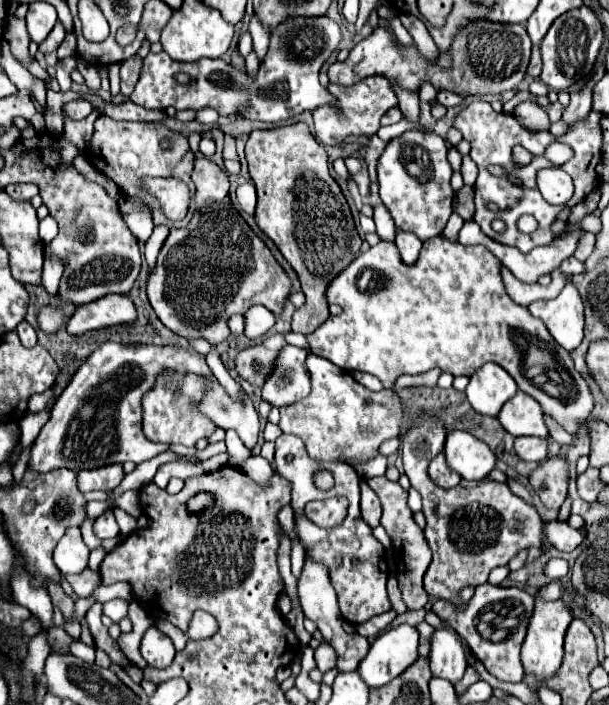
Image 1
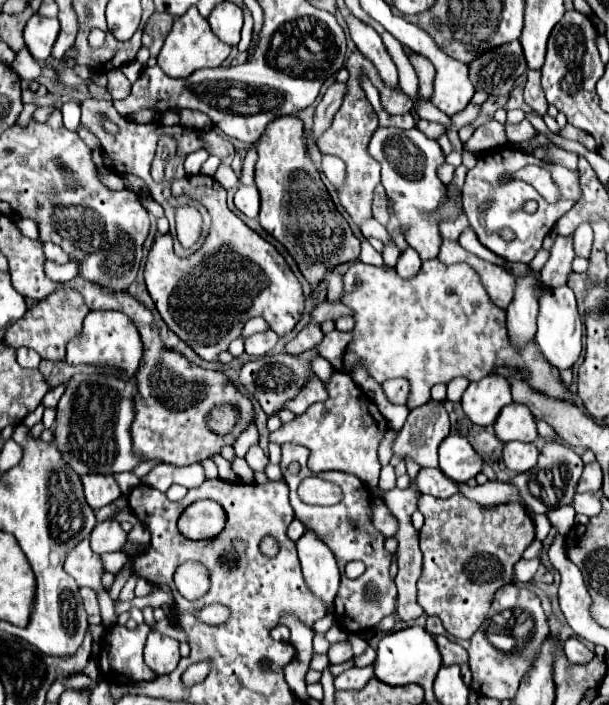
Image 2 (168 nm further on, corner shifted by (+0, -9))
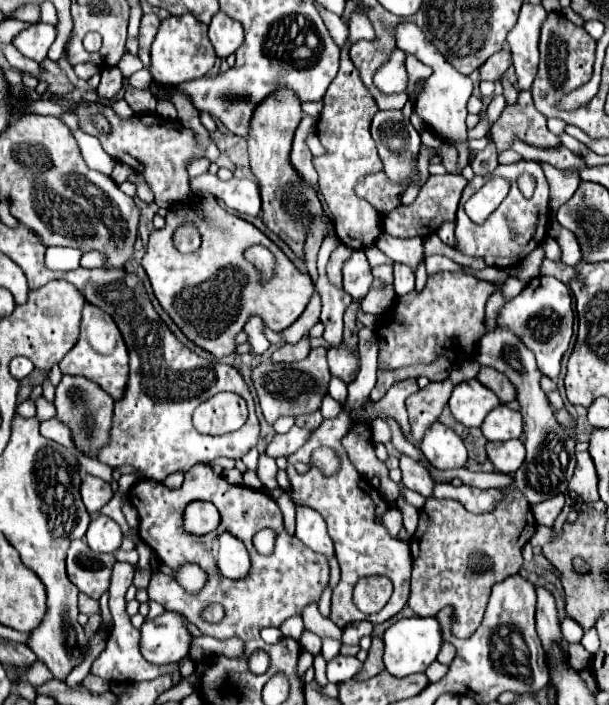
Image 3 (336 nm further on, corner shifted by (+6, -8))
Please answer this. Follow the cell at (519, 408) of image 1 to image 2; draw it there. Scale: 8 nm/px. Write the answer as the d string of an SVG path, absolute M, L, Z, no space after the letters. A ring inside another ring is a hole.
M517 402L503 408L503 412L497 416L495 434L503 442L535 442L535 438L539 436L535 416L523 404Z

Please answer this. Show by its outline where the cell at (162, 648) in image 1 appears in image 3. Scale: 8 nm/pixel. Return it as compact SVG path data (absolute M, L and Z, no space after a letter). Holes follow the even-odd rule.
M165 611L155 619L145 619L141 627L141 655L155 665L177 663L189 653L191 639L185 615Z

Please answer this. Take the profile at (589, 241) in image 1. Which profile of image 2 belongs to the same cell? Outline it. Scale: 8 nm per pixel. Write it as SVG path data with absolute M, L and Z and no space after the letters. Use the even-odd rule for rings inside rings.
M587 222L575 230L573 240L575 240L575 254L581 258L589 258L591 246L593 246L593 230Z

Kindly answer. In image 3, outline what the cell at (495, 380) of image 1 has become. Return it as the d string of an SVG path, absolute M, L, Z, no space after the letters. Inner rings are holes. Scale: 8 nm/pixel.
M477 379L459 383L449 399L449 409L453 417L465 427L481 427L485 415L497 405L501 405L499 397Z

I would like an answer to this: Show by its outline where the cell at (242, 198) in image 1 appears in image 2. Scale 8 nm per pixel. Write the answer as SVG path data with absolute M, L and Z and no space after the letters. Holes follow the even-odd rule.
M255 184L237 188L237 192L235 192L235 206L247 218L257 218L257 212L259 212L259 192L257 192Z

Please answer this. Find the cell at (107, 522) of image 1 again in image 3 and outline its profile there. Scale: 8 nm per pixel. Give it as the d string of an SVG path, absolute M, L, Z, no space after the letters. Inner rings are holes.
M99 515L89 523L85 541L97 553L113 553L121 547L123 533L121 533L121 527L111 517Z

